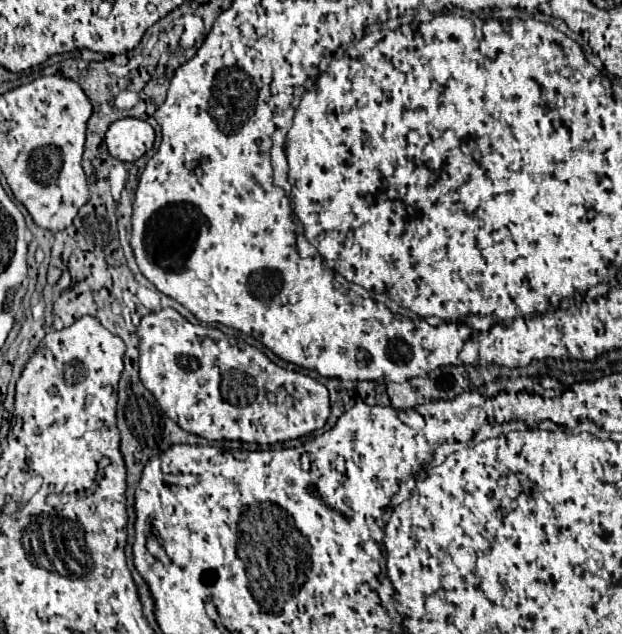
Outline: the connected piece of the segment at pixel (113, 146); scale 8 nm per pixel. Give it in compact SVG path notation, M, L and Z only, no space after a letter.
M134 117L118 119L106 131L106 145L114 159L136 161L154 145L154 129L150 123Z

